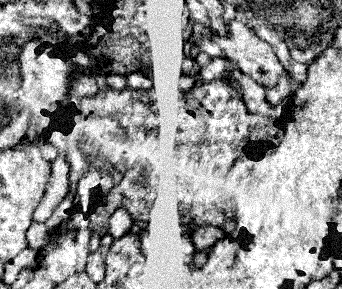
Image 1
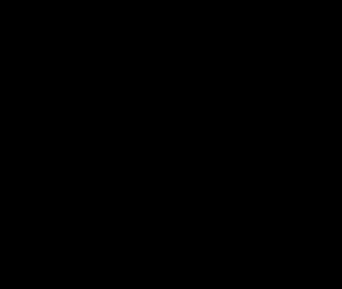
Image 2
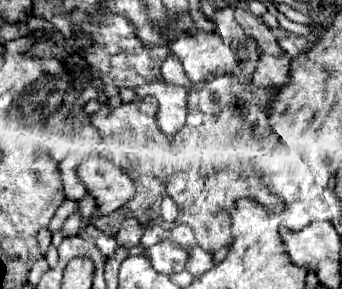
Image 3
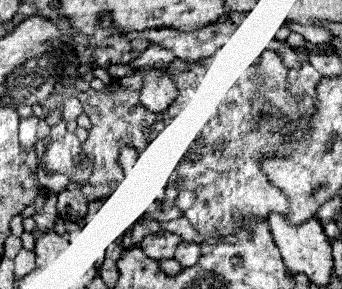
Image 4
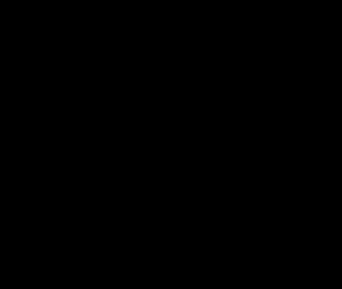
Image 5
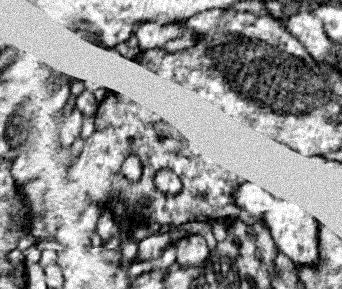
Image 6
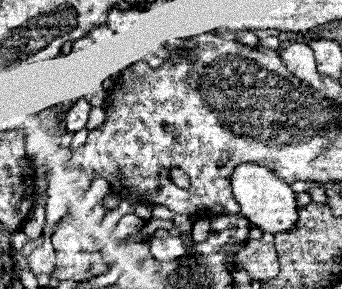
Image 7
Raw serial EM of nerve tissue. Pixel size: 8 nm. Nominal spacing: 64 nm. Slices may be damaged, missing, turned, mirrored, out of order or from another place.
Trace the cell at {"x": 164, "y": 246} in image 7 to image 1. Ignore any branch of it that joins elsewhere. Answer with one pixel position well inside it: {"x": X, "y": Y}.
{"x": 203, "y": 239}

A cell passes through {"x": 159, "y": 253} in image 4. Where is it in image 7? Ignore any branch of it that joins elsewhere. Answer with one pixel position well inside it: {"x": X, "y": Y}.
{"x": 130, "y": 226}

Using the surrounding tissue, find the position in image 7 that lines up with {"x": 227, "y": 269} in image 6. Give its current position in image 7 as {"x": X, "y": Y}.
{"x": 202, "y": 265}

